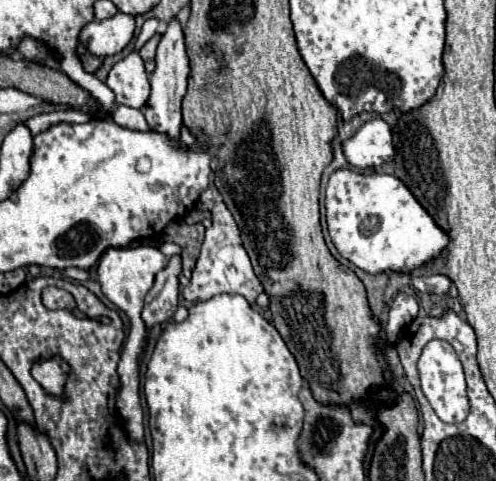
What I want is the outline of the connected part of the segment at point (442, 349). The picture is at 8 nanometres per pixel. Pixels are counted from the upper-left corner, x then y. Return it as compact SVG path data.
M431 341L421 353L419 359L419 377L421 377L421 389L425 397L429 399L431 407L443 419L445 423L461 423L469 413L469 399L467 399L467 385L463 377L461 361L457 359L457 353L453 347L449 347L447 341Z

